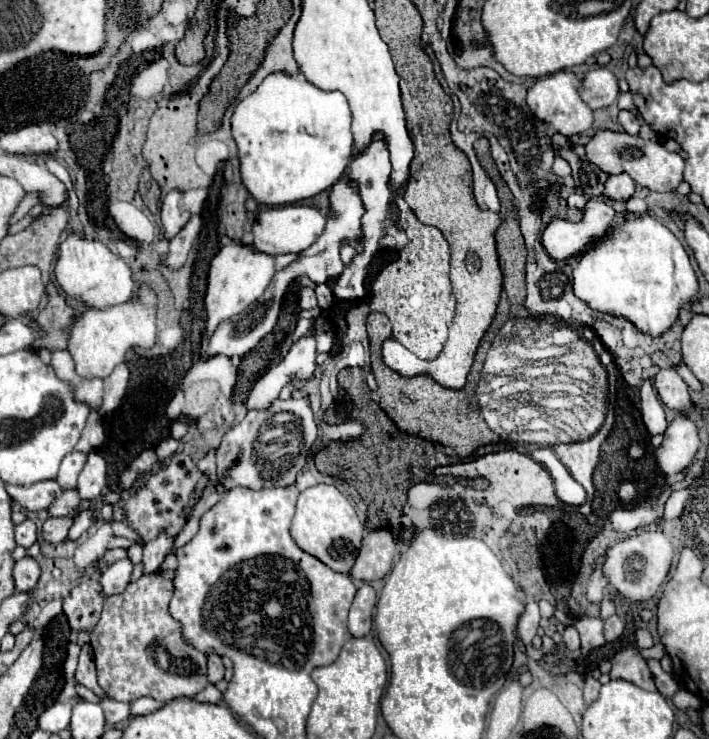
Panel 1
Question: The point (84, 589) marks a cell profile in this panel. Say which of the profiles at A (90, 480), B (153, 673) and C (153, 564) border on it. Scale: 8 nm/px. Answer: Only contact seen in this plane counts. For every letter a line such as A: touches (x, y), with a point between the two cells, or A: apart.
A: apart
B: touches (100, 615)
C: apart

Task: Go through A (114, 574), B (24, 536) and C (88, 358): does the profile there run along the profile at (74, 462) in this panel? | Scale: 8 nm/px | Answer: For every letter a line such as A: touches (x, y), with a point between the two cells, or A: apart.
A: apart
B: apart
C: apart

